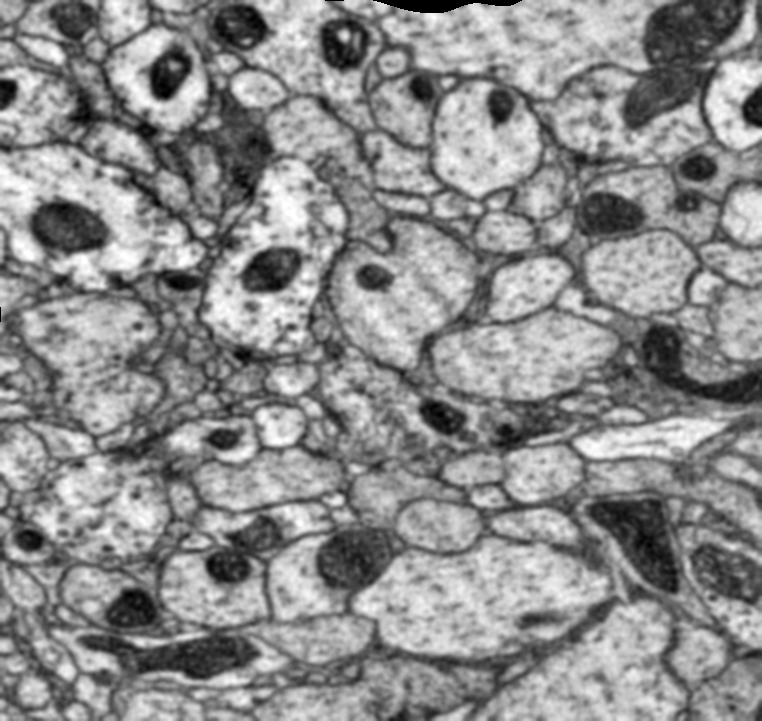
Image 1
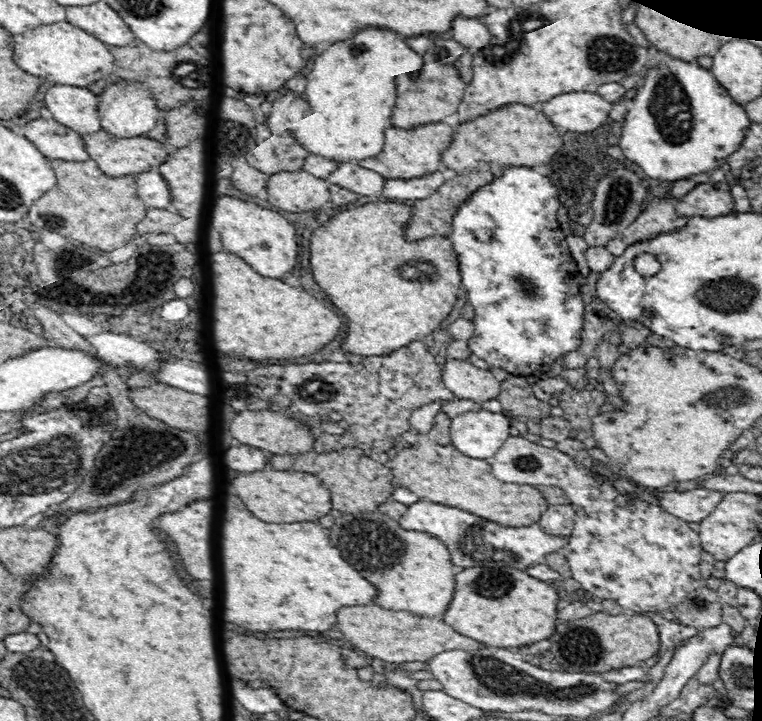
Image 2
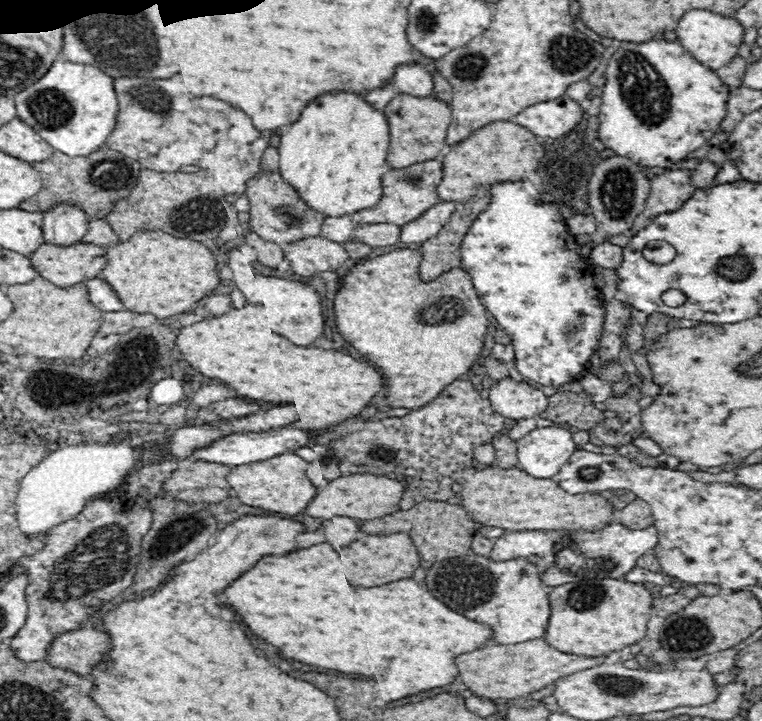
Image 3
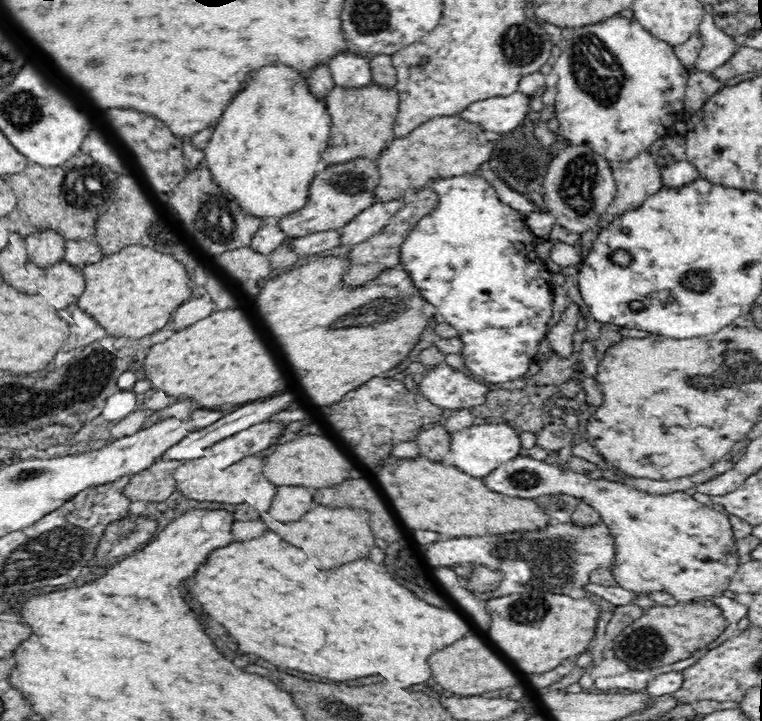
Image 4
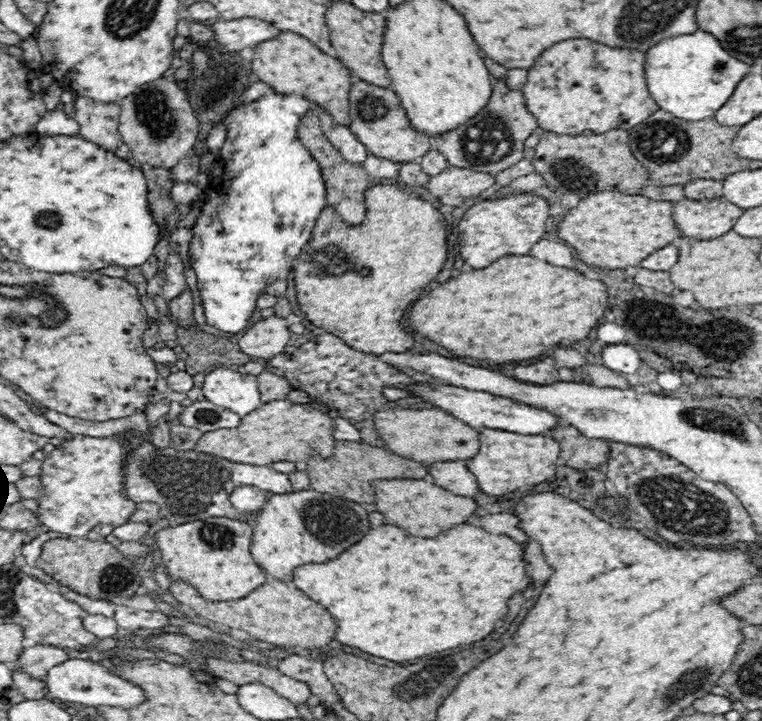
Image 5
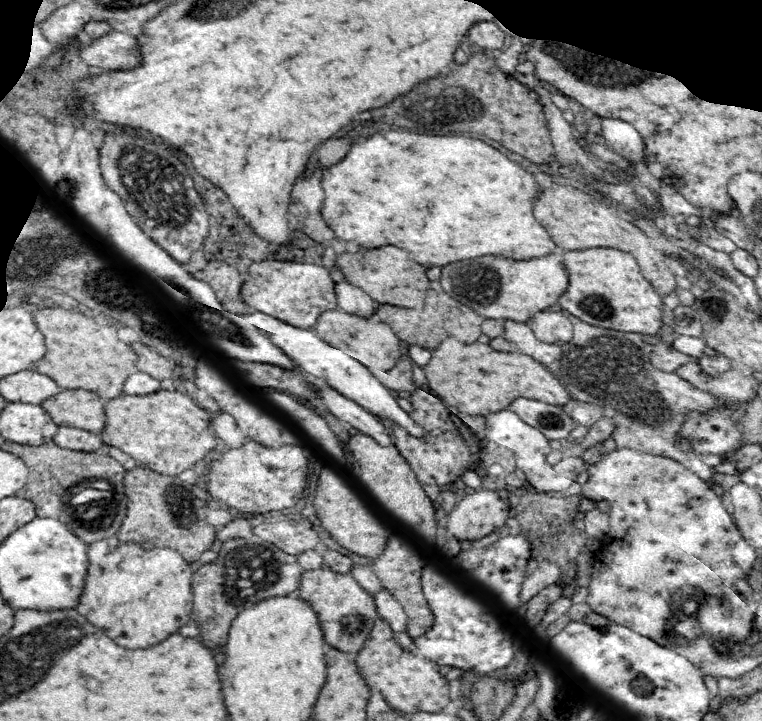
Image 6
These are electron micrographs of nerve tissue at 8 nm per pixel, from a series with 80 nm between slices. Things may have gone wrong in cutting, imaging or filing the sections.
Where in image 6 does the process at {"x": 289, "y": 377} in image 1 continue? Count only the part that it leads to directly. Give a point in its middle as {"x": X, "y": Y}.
{"x": 481, "y": 511}

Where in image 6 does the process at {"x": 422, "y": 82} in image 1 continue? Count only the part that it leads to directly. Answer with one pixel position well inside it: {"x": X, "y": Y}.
{"x": 341, "y": 703}

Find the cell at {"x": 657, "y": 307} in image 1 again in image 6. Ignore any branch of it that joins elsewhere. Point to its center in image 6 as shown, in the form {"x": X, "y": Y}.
{"x": 165, "y": 430}

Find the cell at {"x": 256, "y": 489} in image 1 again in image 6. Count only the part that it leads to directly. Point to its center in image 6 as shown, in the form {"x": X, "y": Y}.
{"x": 476, "y": 379}

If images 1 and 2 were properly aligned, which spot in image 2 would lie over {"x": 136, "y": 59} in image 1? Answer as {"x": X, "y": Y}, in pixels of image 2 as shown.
{"x": 709, "y": 114}

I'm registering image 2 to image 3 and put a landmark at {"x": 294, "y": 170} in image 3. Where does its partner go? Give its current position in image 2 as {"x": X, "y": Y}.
{"x": 324, "y": 85}

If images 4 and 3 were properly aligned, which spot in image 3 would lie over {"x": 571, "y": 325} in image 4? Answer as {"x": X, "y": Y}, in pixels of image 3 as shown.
{"x": 613, "y": 320}

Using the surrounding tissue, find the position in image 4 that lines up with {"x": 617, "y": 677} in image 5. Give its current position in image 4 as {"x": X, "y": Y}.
{"x": 121, "y": 698}

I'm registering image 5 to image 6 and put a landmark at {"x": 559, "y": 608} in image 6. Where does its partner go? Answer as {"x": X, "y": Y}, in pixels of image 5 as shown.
{"x": 161, "y": 272}

